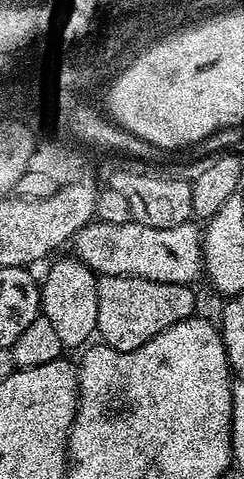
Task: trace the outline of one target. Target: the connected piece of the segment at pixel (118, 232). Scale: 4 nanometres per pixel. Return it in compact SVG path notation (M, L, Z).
M94 220L78 232L75 239L75 256L98 276L106 274L146 278L156 282L188 286L196 283L196 278L200 279L203 274L203 234L193 225L192 221L188 221L175 228L151 228L135 221L127 224L107 224Z

